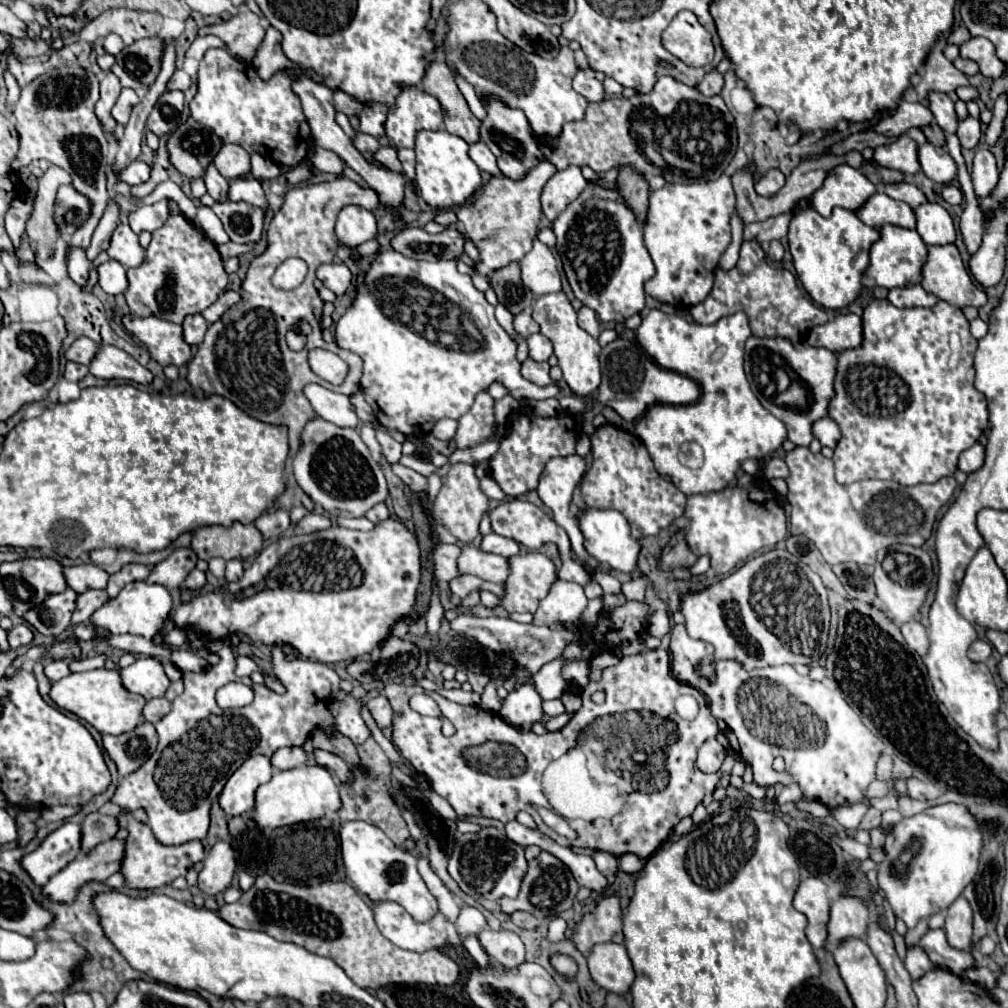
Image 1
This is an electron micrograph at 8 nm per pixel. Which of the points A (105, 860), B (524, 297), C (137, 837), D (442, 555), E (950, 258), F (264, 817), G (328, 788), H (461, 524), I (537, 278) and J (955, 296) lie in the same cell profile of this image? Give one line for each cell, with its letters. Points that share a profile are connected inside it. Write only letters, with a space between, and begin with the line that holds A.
A
B
C
D
E J
F G
H
I

